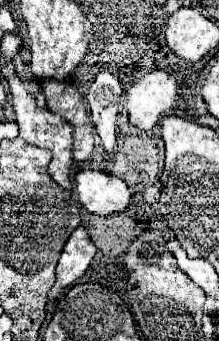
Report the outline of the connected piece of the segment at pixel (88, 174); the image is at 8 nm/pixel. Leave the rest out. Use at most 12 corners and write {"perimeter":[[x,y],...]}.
{"perimeter":[[100,169],[76,175],[88,213],[112,215],[132,201],[132,189]]}

